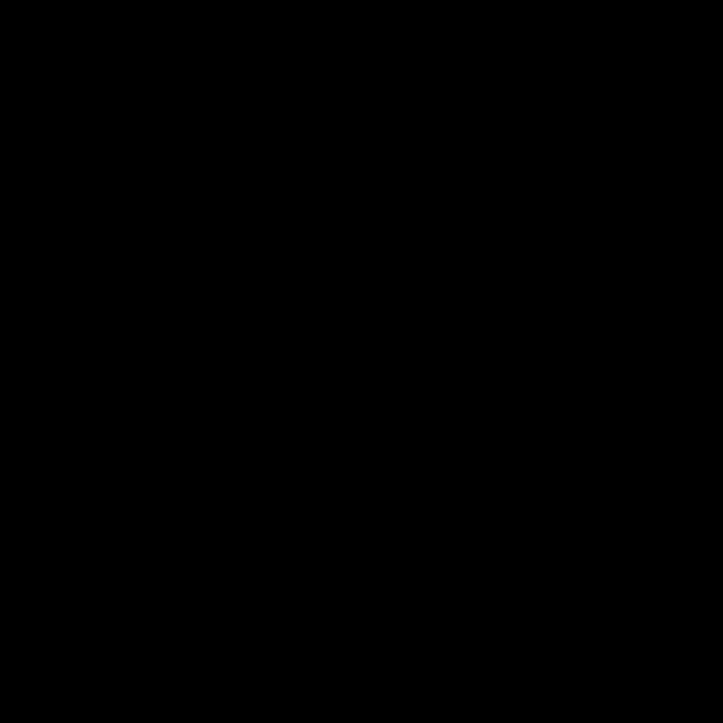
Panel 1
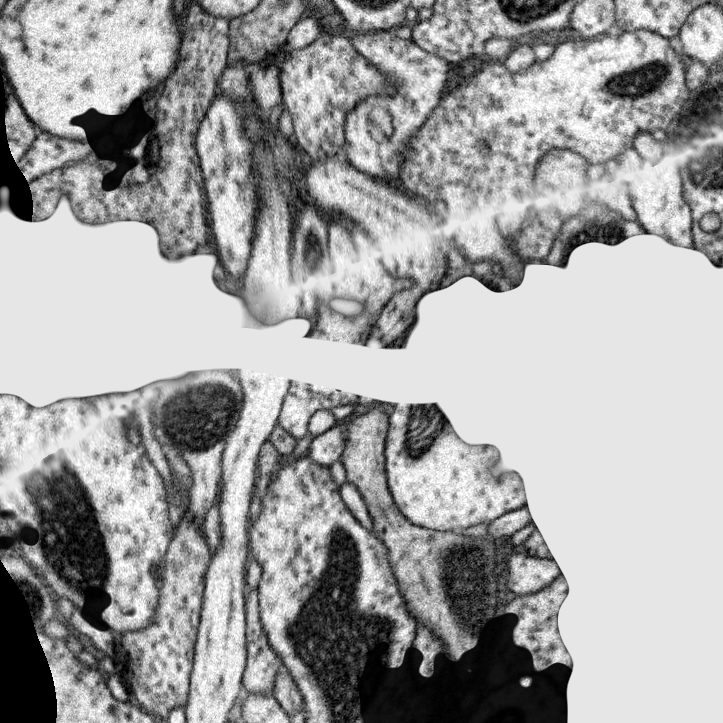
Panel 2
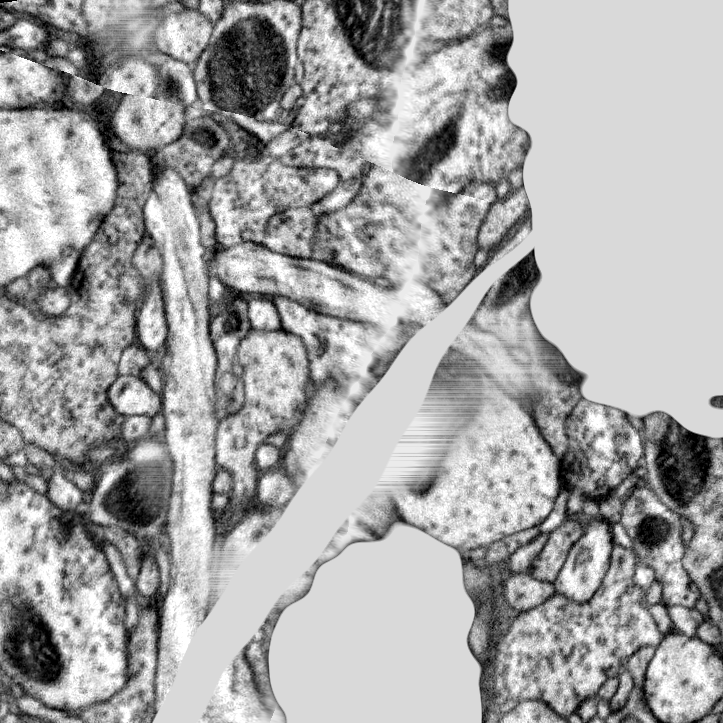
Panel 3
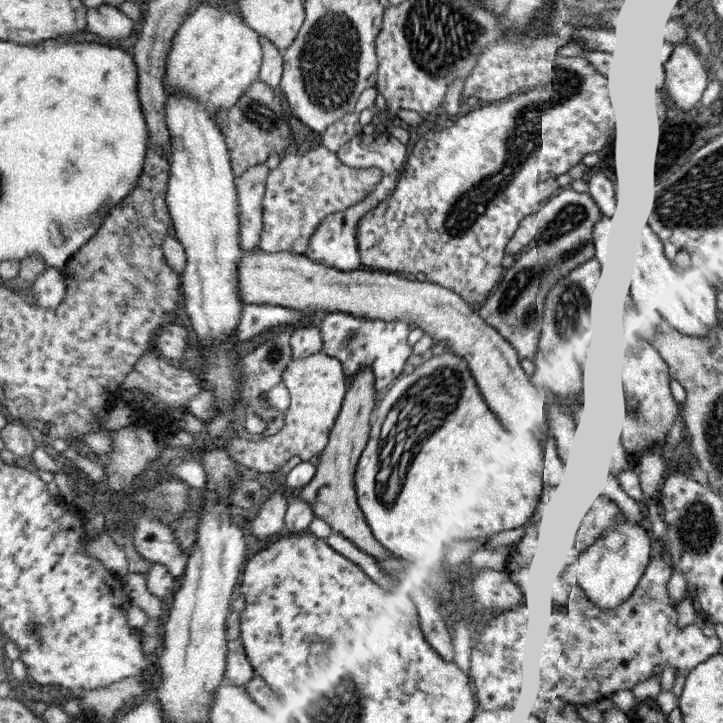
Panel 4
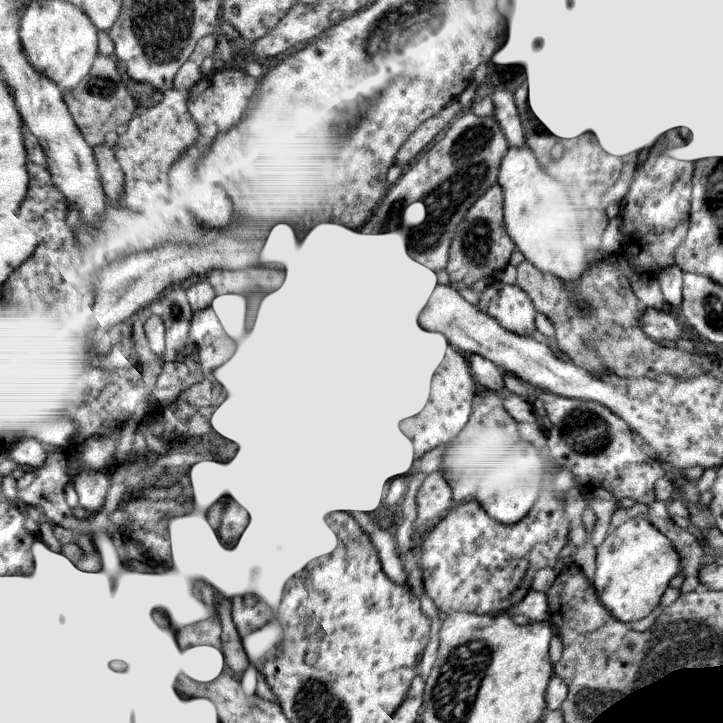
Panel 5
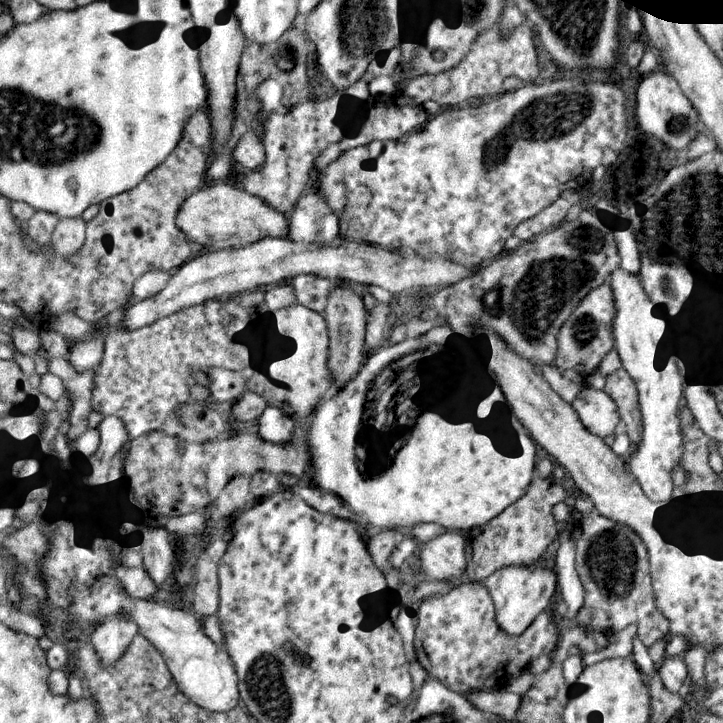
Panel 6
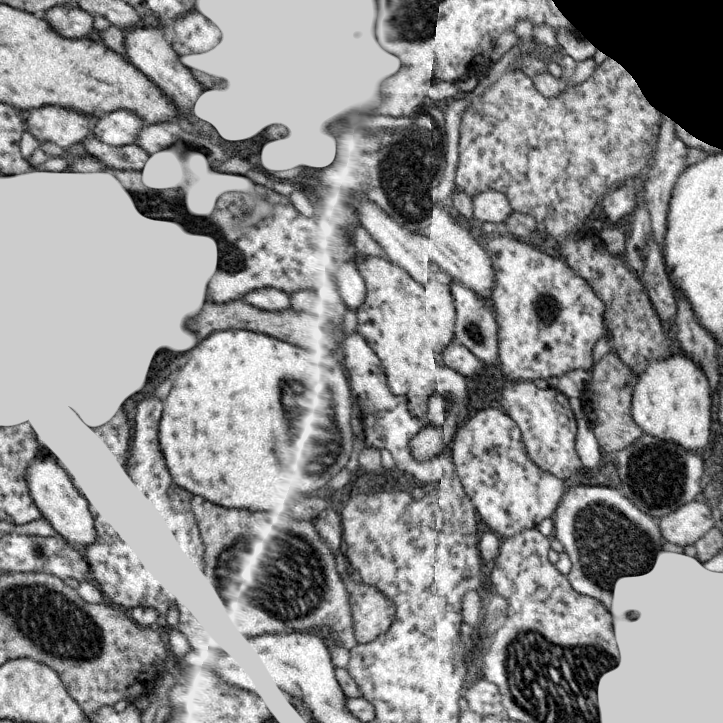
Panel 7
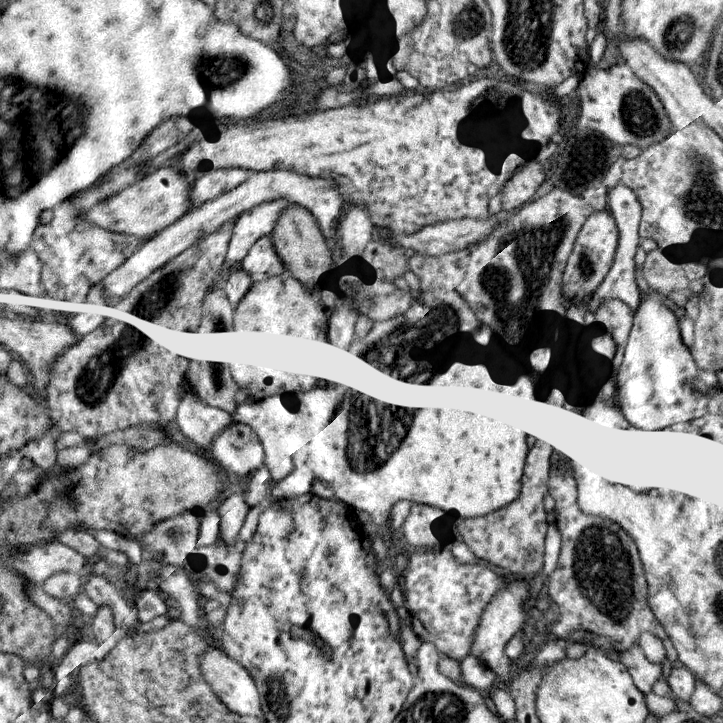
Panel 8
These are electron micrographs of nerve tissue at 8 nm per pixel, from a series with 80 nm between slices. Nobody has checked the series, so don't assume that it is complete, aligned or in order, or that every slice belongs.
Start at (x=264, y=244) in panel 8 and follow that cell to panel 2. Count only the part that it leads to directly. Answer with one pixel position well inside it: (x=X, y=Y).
(x=423, y=268)

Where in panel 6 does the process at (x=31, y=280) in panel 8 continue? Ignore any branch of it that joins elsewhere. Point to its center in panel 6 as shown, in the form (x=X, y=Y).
(x=70, y=235)

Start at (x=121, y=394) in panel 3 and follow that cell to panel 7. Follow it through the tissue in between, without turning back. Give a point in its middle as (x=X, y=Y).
(x=493, y=208)

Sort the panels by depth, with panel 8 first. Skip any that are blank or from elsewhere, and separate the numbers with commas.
8, 6, 5, 4, 3, 2, 7

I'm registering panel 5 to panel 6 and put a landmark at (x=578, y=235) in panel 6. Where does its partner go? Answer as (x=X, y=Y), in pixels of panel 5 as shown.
(x=468, y=137)

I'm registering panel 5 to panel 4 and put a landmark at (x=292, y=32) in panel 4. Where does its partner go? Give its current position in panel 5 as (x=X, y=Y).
(x=114, y=6)

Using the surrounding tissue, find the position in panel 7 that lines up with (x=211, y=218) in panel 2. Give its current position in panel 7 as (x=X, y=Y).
(x=538, y=256)

